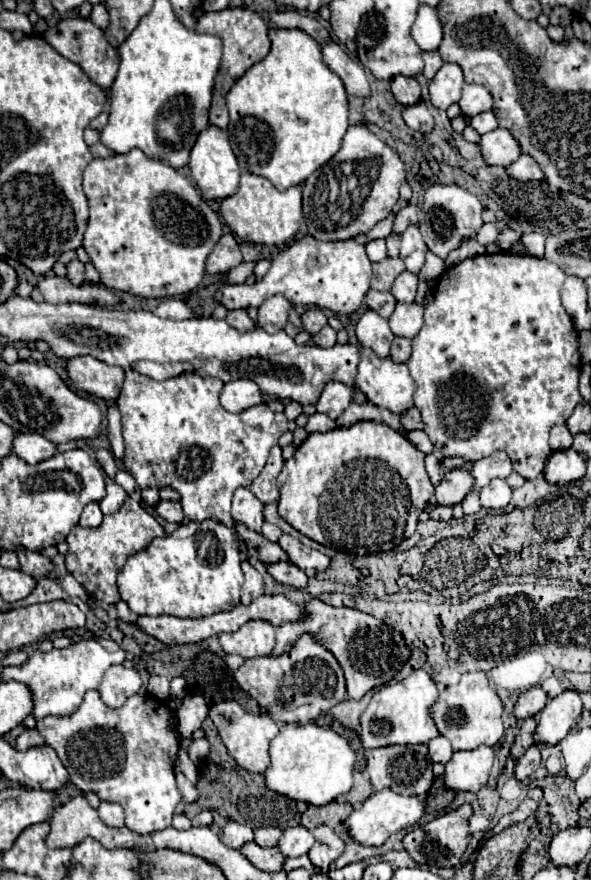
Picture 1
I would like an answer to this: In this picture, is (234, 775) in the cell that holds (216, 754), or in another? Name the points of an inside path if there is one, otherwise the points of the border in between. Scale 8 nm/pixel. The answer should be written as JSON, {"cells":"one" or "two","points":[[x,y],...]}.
{"cells":"one","points":[[225,764]]}

